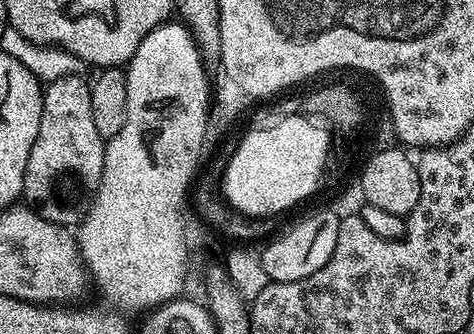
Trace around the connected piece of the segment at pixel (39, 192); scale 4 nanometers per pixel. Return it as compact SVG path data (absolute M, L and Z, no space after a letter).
M80 75L61 77L45 86L40 131L36 131L36 143L32 143L32 151L28 155L28 167L24 171L22 188L25 204L39 217L67 227L81 226L83 219L90 213L94 197L102 182L106 158L106 141L100 135L100 131L96 131L96 122L92 119L90 81L81 77Z

